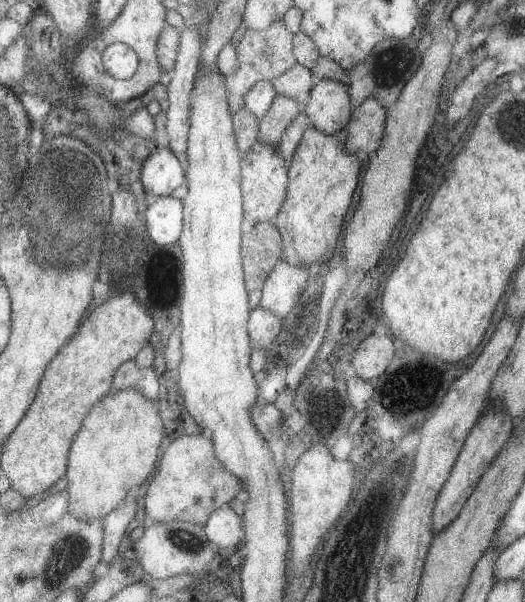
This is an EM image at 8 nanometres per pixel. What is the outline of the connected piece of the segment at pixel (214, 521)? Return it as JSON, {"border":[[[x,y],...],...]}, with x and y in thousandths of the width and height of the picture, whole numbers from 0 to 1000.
{"border":[[[425,841],[398,857],[398,864],[387,874],[387,884],[390,894],[413,910],[459,907],[459,897],[467,890],[459,860],[436,841]]]}

